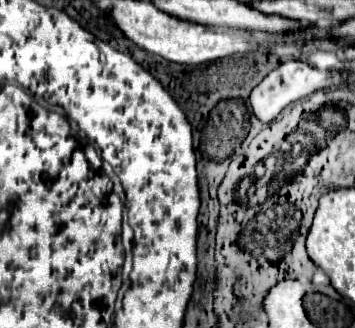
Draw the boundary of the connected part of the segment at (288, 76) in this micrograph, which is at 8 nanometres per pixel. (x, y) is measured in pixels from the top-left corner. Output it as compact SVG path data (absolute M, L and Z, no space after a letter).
M288 60L288 62L280 64L278 68L274 68L274 70L250 92L250 108L252 108L252 112L254 112L256 118L260 118L262 122L270 122L270 120L274 120L288 104L292 104L292 102L296 102L296 100L300 100L300 98L304 98L304 96L320 90L320 88L326 88L326 86L330 86L330 84L332 84L332 80L330 80L330 74L328 74L328 72L326 72L326 76L324 76L324 72L320 72L318 68L312 68L310 64L306 64L306 62L302 62L302 60Z

